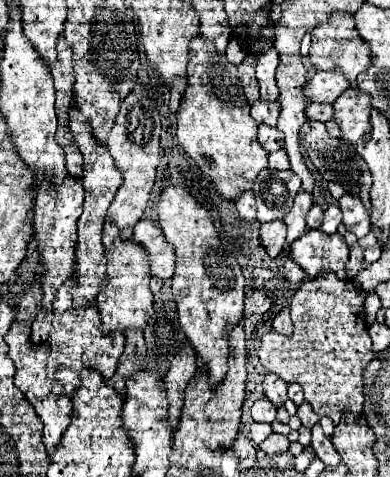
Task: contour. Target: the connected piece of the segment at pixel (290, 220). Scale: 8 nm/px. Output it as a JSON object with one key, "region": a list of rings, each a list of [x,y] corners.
{"region":[[[299,191],[297,193],[297,199],[291,207],[291,211],[283,217],[285,225],[287,225],[287,239],[285,239],[285,247],[283,247],[283,253],[281,257],[287,257],[289,253],[289,247],[295,239],[299,239],[305,231],[307,231],[307,225],[305,225],[305,217],[311,209],[311,193],[305,193],[305,191]]]}

